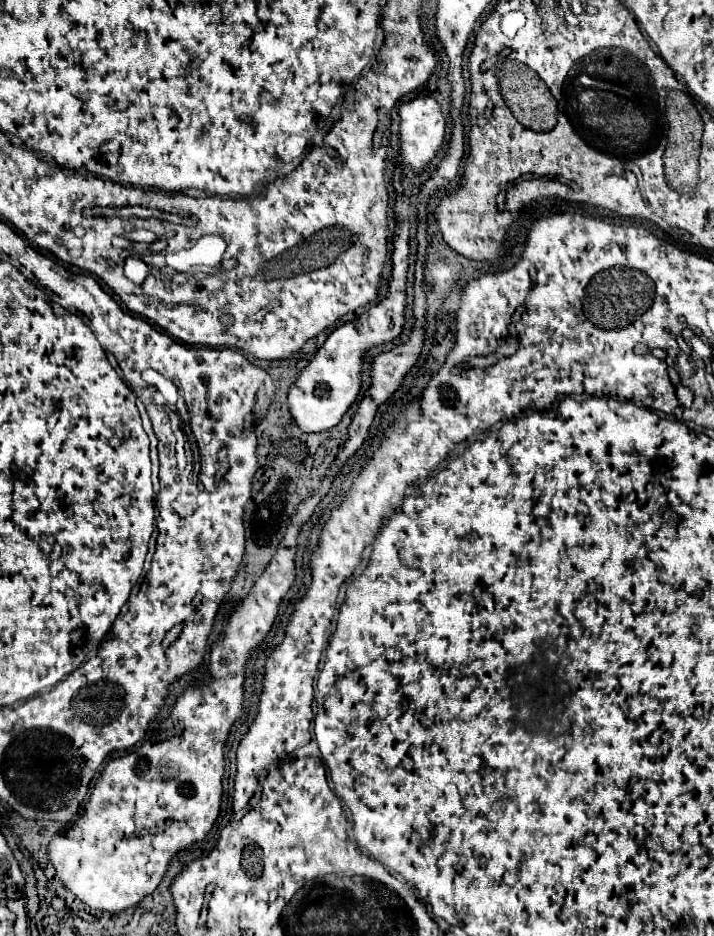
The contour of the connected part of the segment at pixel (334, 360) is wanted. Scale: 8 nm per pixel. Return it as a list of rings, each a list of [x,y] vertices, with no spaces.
[[[401,193],[401,199],[395,205],[397,229],[393,237],[393,279],[389,281],[389,295],[379,305],[371,307],[367,313],[357,317],[353,323],[337,327],[325,341],[325,345],[315,353],[309,367],[299,375],[295,385],[289,389],[289,407],[291,415],[297,421],[301,431],[325,431],[335,427],[343,415],[349,411],[353,401],[361,391],[361,373],[363,359],[369,349],[389,343],[401,335],[405,325],[405,307],[407,307],[407,269],[409,269],[409,199]]]

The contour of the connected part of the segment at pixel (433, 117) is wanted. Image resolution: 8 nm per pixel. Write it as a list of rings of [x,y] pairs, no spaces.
[[[417,97],[409,103],[403,103],[399,107],[401,117],[401,161],[417,171],[423,171],[427,163],[437,155],[445,141],[445,115],[441,111],[441,105],[433,97]]]

